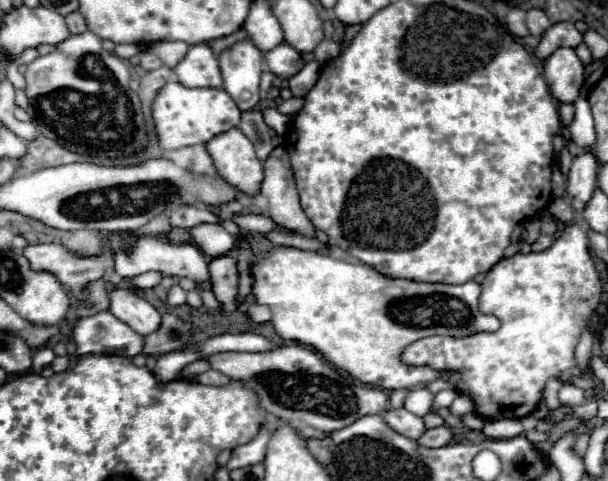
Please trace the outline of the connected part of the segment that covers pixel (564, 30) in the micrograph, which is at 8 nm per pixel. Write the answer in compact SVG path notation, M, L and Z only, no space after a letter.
M557 22L553 24L541 38L539 46L535 48L535 56L539 60L549 58L557 48L561 46L569 46L569 48L577 48L577 44L583 42L581 32L575 28L573 22Z

